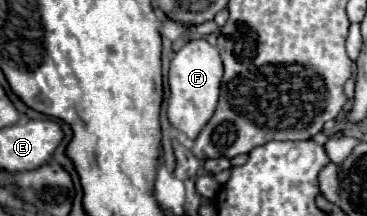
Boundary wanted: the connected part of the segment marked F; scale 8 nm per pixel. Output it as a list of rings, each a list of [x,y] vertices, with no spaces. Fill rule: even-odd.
[[[192,40],[182,50],[178,50],[170,62],[170,72],[168,72],[168,84],[170,84],[168,120],[170,124],[194,140],[216,110],[220,80],[222,80],[220,54],[206,40]]]

